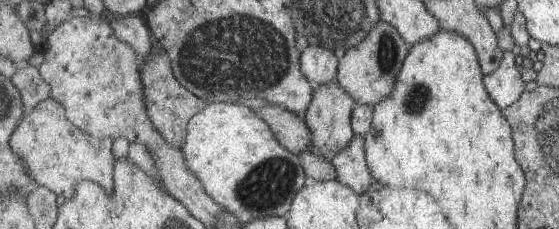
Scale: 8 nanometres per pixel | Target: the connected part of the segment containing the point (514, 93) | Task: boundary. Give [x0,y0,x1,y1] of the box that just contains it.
[484,51,525,109]

